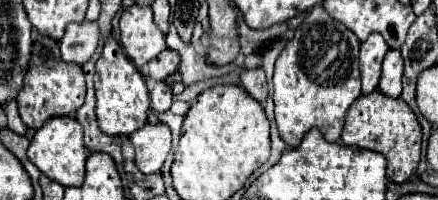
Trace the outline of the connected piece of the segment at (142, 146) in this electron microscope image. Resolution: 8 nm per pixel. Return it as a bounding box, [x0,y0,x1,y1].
[131,124,171,174]

